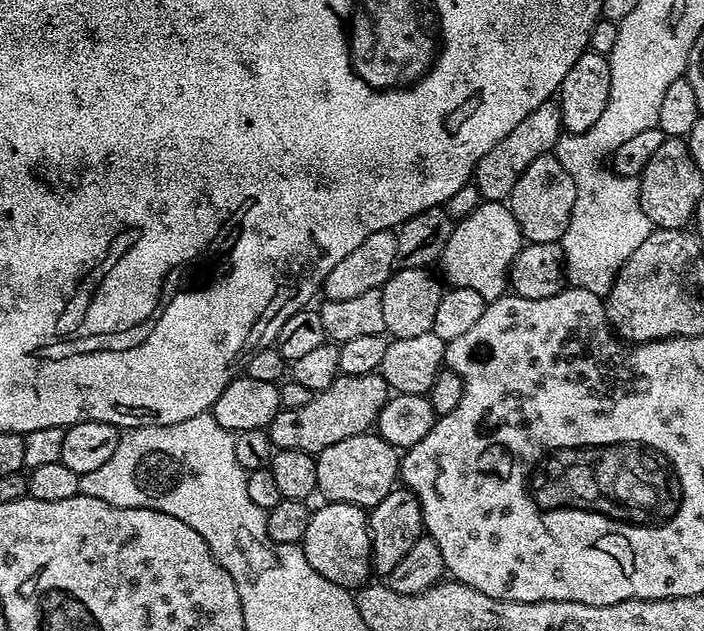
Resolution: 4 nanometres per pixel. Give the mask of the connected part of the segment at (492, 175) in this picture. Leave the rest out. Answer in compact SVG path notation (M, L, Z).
M555 99L542 102L538 110L533 110L531 114L526 114L514 130L494 150L490 150L476 164L474 173L474 183L480 192L481 201L484 202L504 202L509 194L514 190L514 182L522 178L522 170L534 162L534 158L547 156L555 149L562 135L562 125L560 123L560 105Z

